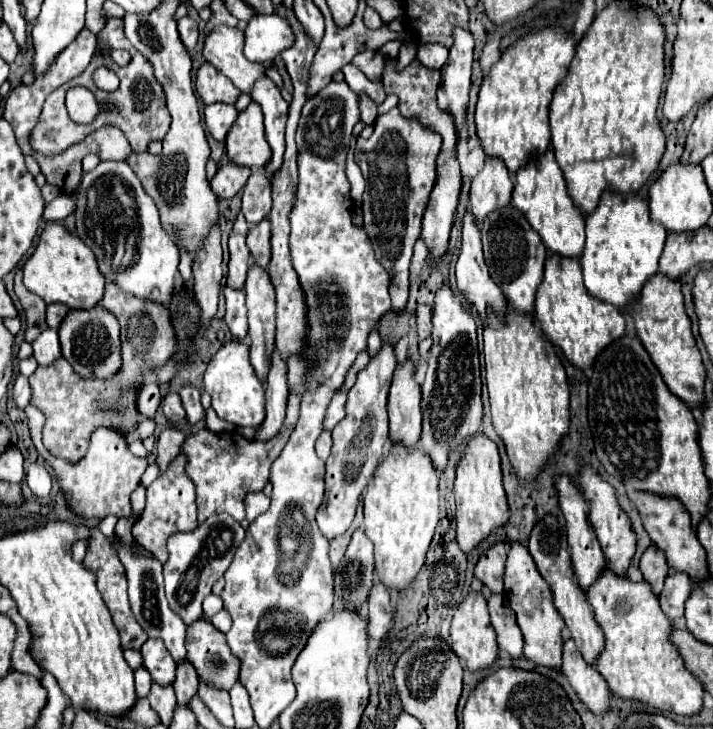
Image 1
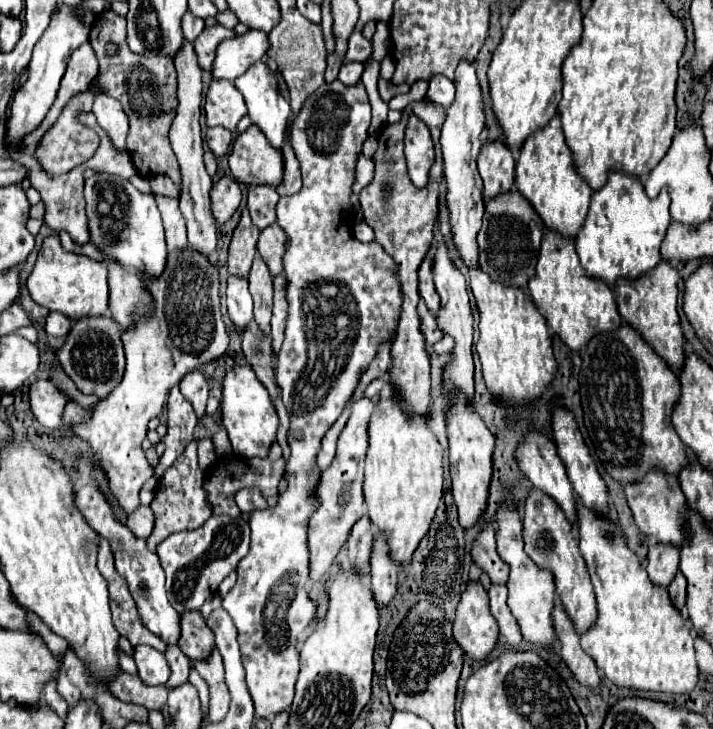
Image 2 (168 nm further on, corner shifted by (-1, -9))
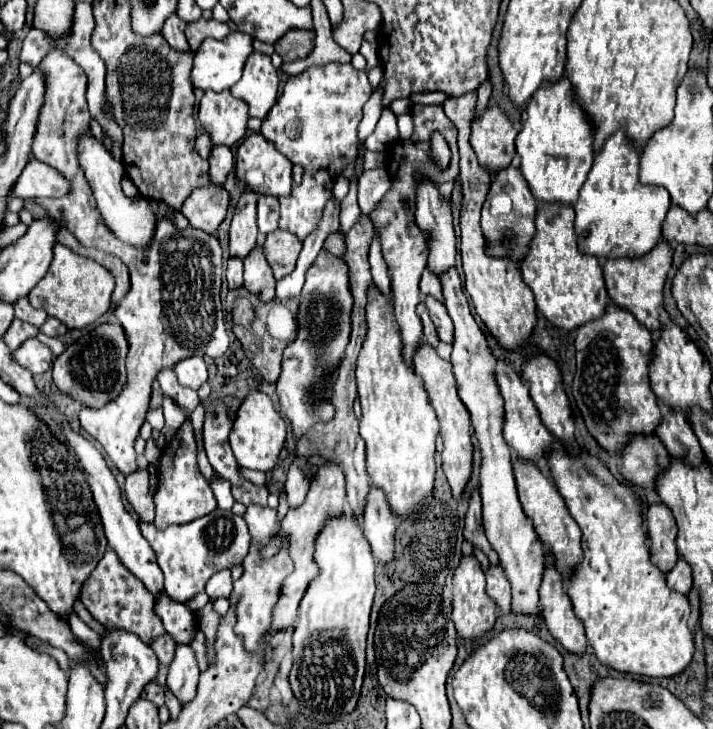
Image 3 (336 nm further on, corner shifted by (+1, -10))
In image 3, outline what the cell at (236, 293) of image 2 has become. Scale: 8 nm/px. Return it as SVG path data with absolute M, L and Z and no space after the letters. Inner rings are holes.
M229 259L227 263L227 281L229 289L239 289L243 287L243 261L241 259Z

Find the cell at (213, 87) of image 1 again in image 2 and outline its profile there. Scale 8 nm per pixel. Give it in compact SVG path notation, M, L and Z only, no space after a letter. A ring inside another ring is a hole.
M213 80L205 96L205 118L207 126L223 126L235 132L237 122L247 114L247 106L233 82Z

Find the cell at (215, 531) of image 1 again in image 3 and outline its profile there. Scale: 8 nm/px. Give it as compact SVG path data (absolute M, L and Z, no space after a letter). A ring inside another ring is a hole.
M215 509L185 525L171 525L165 531L157 531L155 525L149 523L139 523L139 529L157 553L157 563L165 575L165 593L177 603L189 603L197 593L203 593L207 581L217 571L239 565L245 559L251 541L243 517L223 509Z

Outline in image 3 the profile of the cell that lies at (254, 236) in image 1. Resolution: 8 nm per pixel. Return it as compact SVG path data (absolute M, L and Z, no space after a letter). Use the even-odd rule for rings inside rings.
M277 229L265 237L263 251L273 269L275 279L283 279L285 275L289 275L293 271L301 247L303 247L301 241L289 231Z

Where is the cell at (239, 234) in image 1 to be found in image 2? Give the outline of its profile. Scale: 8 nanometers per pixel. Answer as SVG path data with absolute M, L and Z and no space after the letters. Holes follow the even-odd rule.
M243 208L241 220L233 232L233 240L229 246L229 274L239 274L247 278L251 270L251 262L257 252L257 238L259 238L259 228L251 222L249 210Z

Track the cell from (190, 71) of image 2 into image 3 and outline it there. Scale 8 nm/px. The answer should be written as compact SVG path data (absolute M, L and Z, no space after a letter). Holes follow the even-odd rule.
M171 15L167 21L165 21L165 27L161 31L161 35L167 39L167 43L175 49L175 51L181 51L181 53L189 53L191 47L185 39L185 21L181 21L177 15Z

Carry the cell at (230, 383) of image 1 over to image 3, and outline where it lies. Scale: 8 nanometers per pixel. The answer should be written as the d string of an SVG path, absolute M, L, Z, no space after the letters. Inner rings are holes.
M251 389L245 399L241 401L237 413L235 413L235 421L233 421L233 429L229 435L231 441L231 449L233 455L239 463L239 467L247 467L247 469L259 469L259 471L271 471L277 467L277 455L285 445L285 421L283 417L277 413L277 409L273 407L271 399L257 391Z

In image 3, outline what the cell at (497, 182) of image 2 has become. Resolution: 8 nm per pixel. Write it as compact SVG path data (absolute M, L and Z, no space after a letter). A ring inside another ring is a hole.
M499 107L485 109L485 113L473 123L471 147L477 153L479 165L497 175L507 169L515 157L517 131Z

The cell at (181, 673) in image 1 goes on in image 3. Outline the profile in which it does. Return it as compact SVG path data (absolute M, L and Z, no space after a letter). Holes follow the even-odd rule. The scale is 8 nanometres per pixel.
M163 635L163 637L159 637L159 639L155 639L153 643L151 643L151 649L155 651L155 655L159 657L159 663L163 665L163 667L169 667L169 663L173 661L173 655L175 655L175 641L171 639L171 635Z

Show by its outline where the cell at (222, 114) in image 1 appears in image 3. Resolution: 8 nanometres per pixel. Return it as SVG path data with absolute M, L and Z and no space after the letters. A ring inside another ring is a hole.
M213 145L211 157L209 157L209 173L211 173L211 183L213 185L223 185L229 171L233 169L233 153L227 145Z

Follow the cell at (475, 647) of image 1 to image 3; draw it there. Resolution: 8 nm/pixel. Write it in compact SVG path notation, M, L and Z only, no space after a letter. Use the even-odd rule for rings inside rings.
M463 557L461 565L453 573L453 623L457 627L457 635L463 639L479 639L487 631L493 629L497 619L497 605L485 593L485 575L475 557Z

